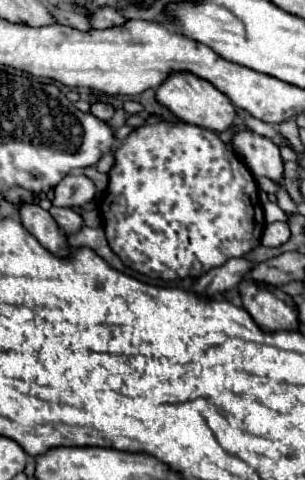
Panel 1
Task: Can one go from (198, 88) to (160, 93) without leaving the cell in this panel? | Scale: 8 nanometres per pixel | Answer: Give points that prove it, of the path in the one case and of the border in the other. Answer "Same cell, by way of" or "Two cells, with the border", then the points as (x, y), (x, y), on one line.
Same cell, by way of (190, 78)

